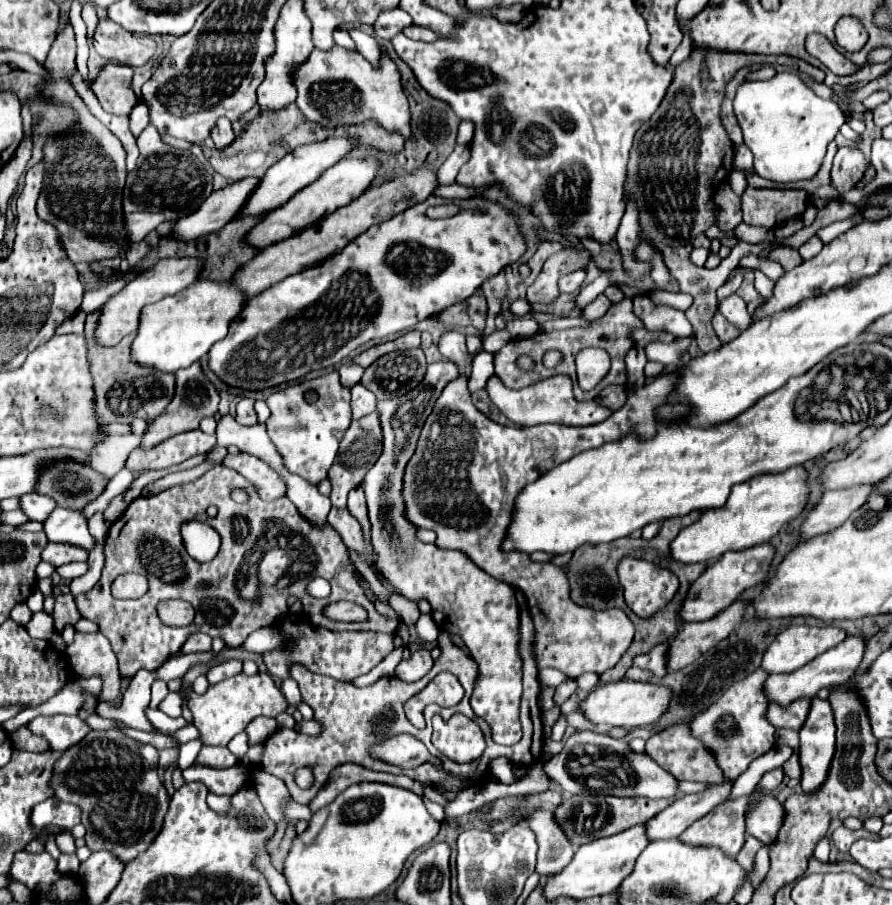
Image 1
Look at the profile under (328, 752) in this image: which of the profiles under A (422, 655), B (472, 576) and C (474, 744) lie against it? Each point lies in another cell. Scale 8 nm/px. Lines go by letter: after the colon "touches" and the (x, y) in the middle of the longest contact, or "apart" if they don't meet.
A: touches (415, 680)
B: touches (477, 673)
C: touches (437, 750)

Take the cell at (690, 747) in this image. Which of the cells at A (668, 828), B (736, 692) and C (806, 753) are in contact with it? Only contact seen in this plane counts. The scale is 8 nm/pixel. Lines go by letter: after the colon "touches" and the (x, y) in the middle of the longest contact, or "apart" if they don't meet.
A: touches (717, 782)
B: touches (708, 750)
C: apart

